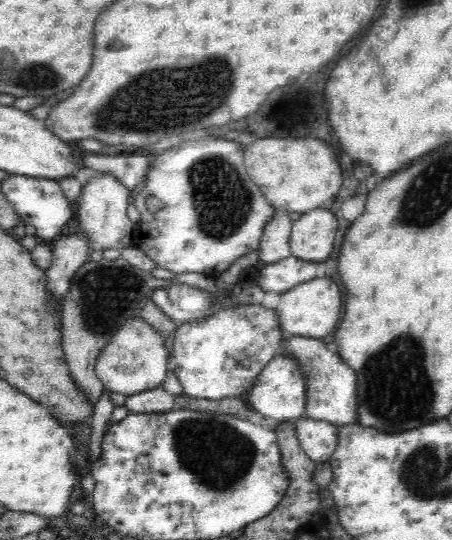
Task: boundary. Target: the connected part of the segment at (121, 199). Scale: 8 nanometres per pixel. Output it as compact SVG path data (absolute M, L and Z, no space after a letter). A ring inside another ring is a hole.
M98 173L92 175L88 182L82 187L78 202L78 220L80 221L80 232L89 241L90 253L93 251L104 251L108 248L116 248L122 251L132 246L132 235L135 226L128 218L126 208L128 206L128 190L114 175Z

